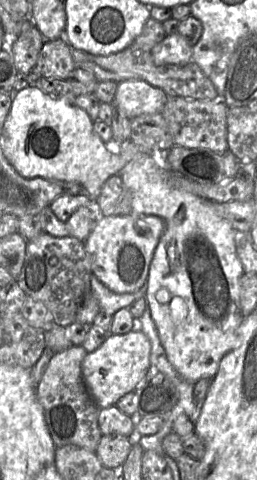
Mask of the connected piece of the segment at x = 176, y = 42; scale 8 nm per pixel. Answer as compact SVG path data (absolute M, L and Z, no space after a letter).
M178 33L166 36L151 50L157 66L185 65L192 61L193 47Z

